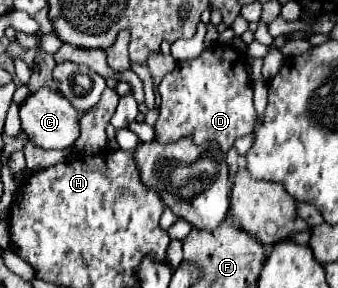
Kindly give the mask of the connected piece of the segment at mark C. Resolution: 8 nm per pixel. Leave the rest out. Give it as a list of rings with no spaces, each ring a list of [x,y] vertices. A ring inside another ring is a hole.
[[[39,88],[33,94],[29,94],[19,108],[19,118],[21,118],[21,130],[29,136],[29,140],[35,146],[41,146],[45,150],[67,148],[67,146],[75,144],[75,140],[79,136],[77,110],[69,104],[67,98],[63,98],[59,92],[53,92],[49,88]]]

